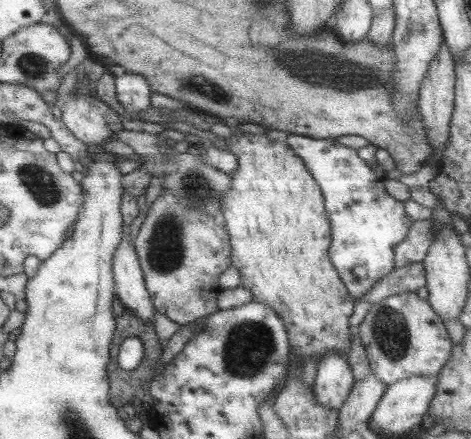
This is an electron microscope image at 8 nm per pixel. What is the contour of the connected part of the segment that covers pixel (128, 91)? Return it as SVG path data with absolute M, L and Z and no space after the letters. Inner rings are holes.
M124 74L118 78L118 96L133 113L144 113L146 109L153 107L151 95L154 89L147 77L138 74Z

